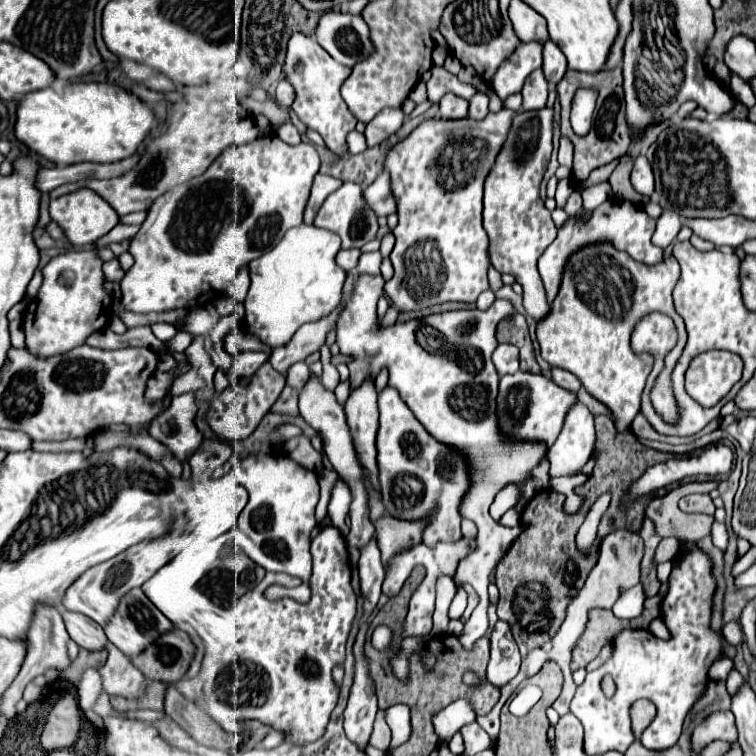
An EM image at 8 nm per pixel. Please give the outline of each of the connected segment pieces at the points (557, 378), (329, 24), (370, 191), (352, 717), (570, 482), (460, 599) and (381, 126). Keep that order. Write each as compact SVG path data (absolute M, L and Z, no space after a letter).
M553 367L553 381L559 385L559 387L563 387L563 389L569 389L569 391L579 391L579 387L581 387L581 381L573 375L573 373L569 373L569 371L565 371L565 369L559 369L559 367Z
M343 11L325 13L315 29L315 39L337 63L347 67L367 59L375 49L363 17Z
M381 173L377 177L377 181L373 181L373 185L369 185L363 191L363 199L367 201L367 205L371 205L375 215L387 217L389 213L393 213L395 211L395 201L393 201L391 189L389 189L389 175Z
M363 619L357 641L355 641L355 681L351 687L351 695L347 701L347 709L343 713L345 717L345 733L347 737L357 743L361 749L369 743L369 735L373 729L373 721L378 711L378 701L375 697L373 681L367 673L367 663L363 659L363 643L365 643L365 631L367 623Z
M578 474L575 477L557 477L550 480L550 488L552 491L562 493L566 496L569 493L574 493L573 489L576 486L582 485L589 479L589 475Z
M457 586L457 593L449 608L450 619L460 619L467 605L467 593L461 586Z
M391 107L383 109L373 121L367 123L367 129L365 129L367 147L379 145L387 137L391 137L401 127L403 119L405 119L405 115L401 109L391 109Z

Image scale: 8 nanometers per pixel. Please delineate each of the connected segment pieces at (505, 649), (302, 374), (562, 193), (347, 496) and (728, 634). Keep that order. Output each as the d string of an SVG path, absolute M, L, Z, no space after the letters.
M497 621L491 633L491 659L487 667L487 679L501 687L519 673L519 665L521 655L511 629L505 621Z
M301 361L301 363L291 365L291 369L287 371L285 379L287 379L287 385L289 385L289 387L293 387L293 389L297 389L297 391L301 391L301 387L303 387L303 385L305 385L305 381L309 379L309 375L311 375L309 365Z
M563 179L559 181L559 187L557 187L557 195L555 195L555 201L557 201L557 207L563 209L565 203L567 203L567 197L573 193L573 185L569 179Z
M337 481L335 489L331 493L331 501L329 501L329 517L331 517L332 525L335 525L345 535L349 533L349 527L345 525L349 503L351 503L351 493L349 493L347 485L343 481Z
M735 619L729 621L721 631L723 631L723 637L729 645L739 645L743 641L743 631L739 629L739 621L735 621Z

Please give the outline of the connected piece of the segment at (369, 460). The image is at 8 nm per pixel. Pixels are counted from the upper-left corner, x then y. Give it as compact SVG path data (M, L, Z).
M367 377L357 389L351 391L345 403L345 415L355 439L355 449L359 451L361 465L369 473L369 483L377 487L377 461L375 461L375 435L377 435L377 389L375 379Z

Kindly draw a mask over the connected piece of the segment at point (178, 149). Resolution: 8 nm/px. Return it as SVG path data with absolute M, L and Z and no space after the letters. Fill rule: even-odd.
M183 87L181 91L185 97L183 101L171 105L167 131L147 143L147 149L143 151L143 167L137 167L117 179L87 181L87 187L99 193L119 217L133 211L147 211L157 197L175 185L203 175L219 153L223 153L223 149L231 145L245 145L257 137L253 119L243 111L235 97L211 99L207 97L207 91L193 87Z

